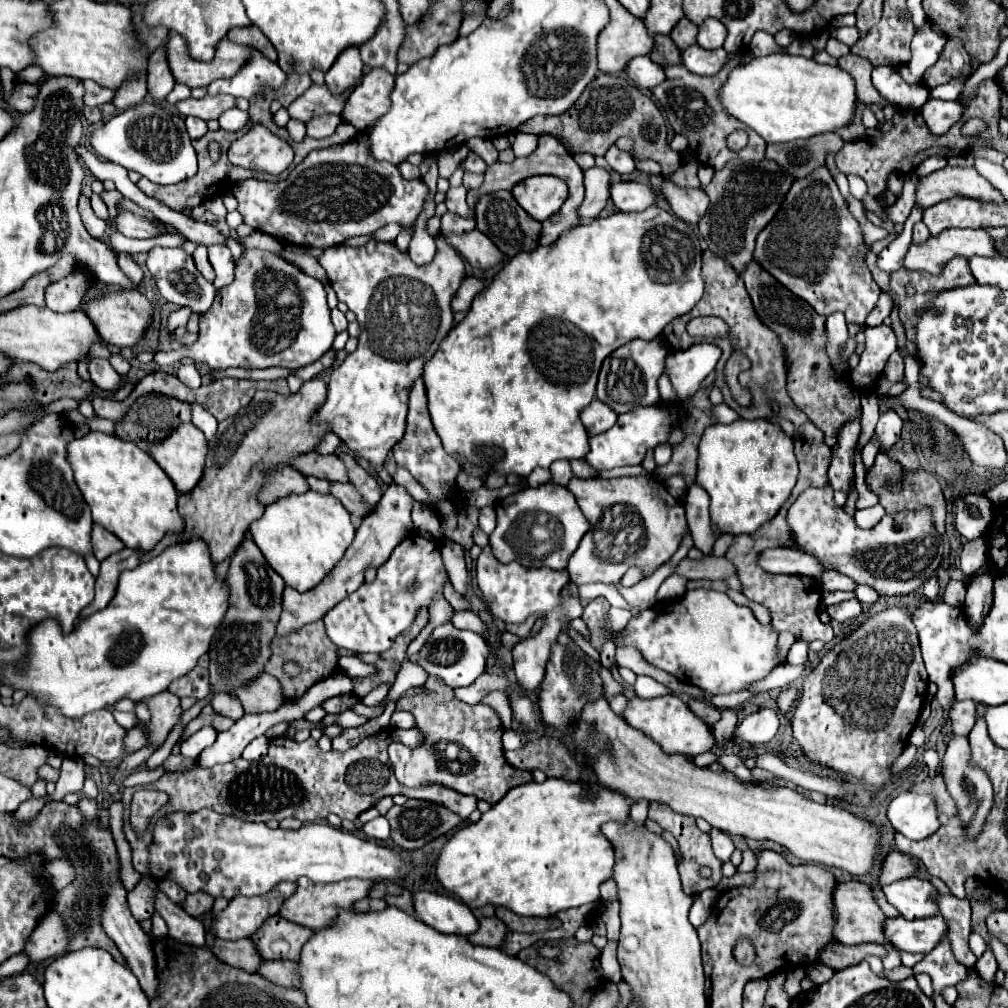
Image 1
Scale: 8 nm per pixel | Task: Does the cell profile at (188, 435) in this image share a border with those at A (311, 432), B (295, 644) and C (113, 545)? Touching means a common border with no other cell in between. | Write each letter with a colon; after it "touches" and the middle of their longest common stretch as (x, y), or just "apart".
A: touches (202, 470)
B: apart
C: apart

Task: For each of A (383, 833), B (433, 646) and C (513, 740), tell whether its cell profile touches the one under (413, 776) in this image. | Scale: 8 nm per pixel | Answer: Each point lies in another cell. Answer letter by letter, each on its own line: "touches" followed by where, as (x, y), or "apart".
A: apart
B: touches (441, 681)
C: touches (501, 739)

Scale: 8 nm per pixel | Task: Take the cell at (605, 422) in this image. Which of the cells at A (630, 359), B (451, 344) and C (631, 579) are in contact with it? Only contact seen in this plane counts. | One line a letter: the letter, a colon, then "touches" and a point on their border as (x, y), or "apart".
A: touches (606, 404)
B: touches (579, 417)
C: apart

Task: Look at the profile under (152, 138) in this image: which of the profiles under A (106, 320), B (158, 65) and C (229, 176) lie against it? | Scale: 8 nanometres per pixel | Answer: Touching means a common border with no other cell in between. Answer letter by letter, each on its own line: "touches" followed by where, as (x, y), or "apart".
A: apart
B: touches (156, 102)
C: touches (181, 181)

